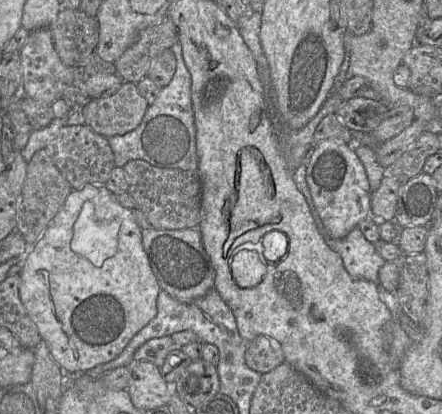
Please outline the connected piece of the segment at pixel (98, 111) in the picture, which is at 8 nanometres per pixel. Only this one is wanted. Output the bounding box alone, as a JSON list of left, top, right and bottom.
[80,82,148,138]

